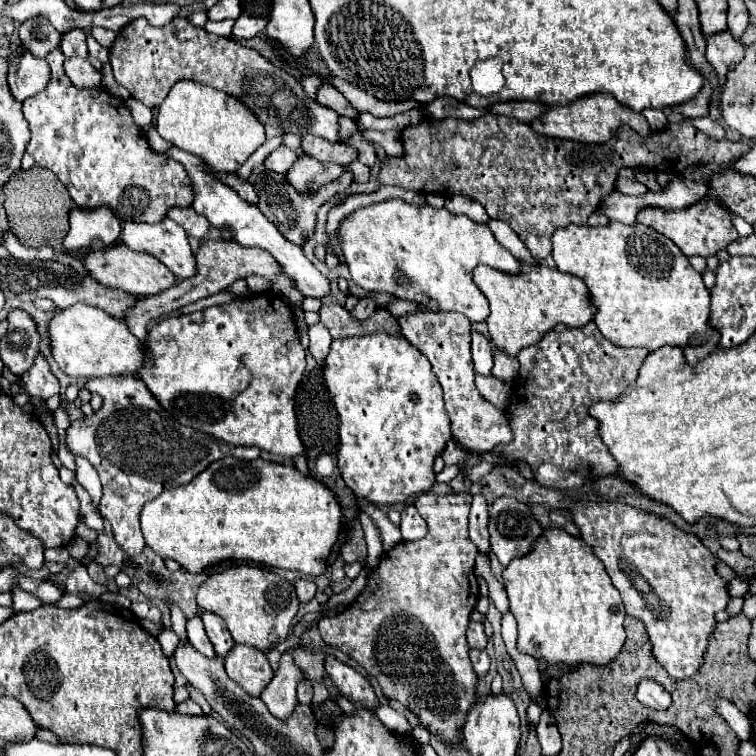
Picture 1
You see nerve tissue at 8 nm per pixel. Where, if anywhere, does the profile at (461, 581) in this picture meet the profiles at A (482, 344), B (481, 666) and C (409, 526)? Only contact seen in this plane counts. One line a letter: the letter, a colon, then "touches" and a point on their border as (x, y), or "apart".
A: apart
B: touches (472, 664)
C: touches (424, 521)

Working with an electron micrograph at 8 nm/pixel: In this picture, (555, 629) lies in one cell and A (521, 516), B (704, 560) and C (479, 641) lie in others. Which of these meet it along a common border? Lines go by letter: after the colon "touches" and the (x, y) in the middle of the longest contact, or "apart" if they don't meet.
A: touches (529, 551)
B: touches (606, 573)
C: apart

